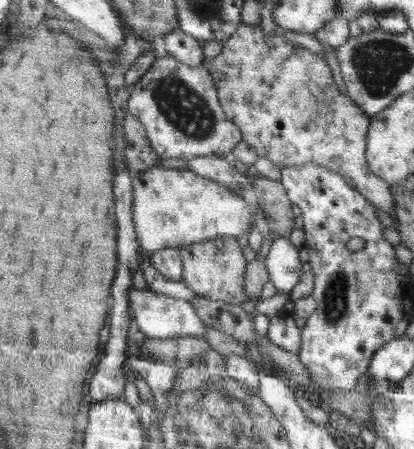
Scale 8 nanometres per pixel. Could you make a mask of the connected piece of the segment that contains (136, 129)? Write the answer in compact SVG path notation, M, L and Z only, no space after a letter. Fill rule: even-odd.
M128 114L125 128L129 145L126 154L132 169L141 172L160 167L162 157L153 148L144 122L138 116Z

